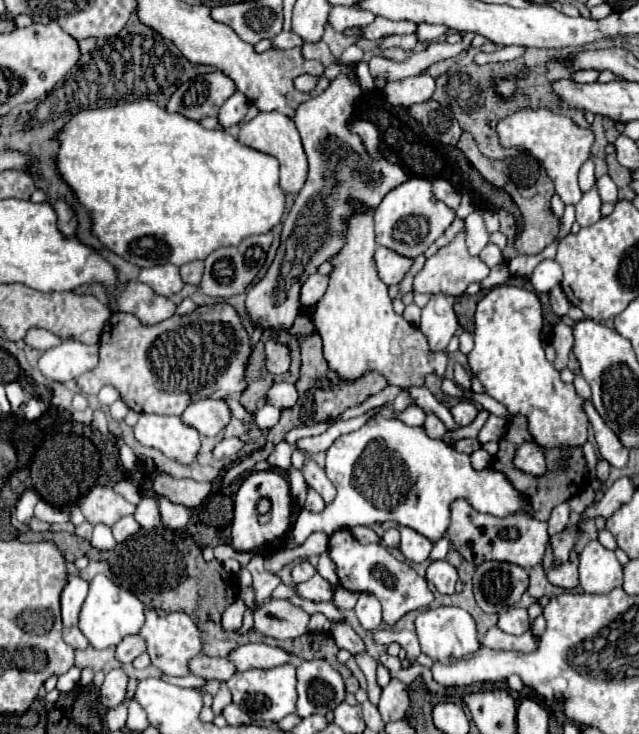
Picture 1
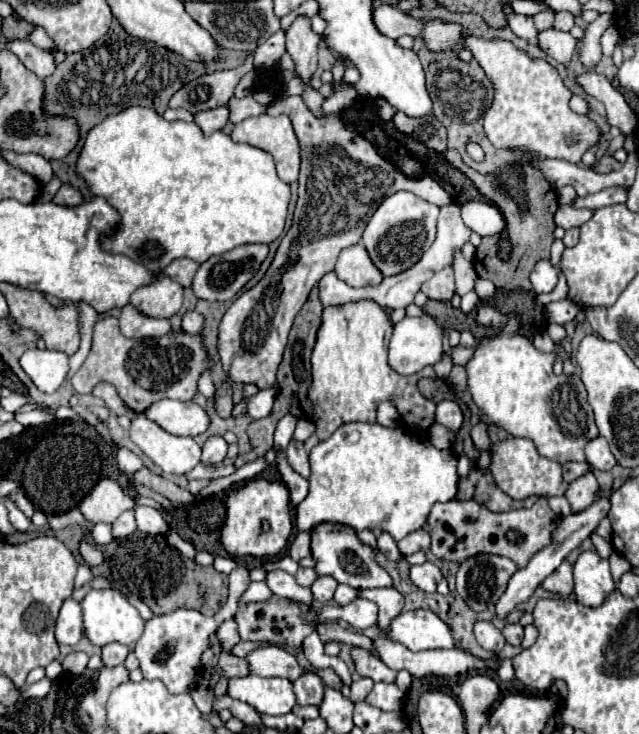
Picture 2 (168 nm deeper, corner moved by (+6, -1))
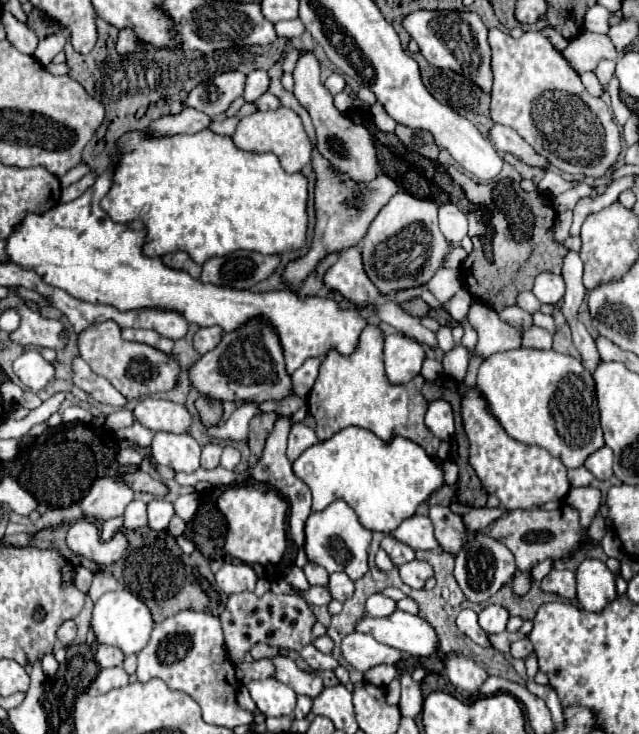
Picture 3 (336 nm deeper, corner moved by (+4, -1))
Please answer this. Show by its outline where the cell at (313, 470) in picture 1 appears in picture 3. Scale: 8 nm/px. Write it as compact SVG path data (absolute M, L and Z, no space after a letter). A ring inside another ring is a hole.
M296 423L290 429L290 437L288 437L288 459L296 461L302 455L302 451L312 447L314 443L318 443L314 429L306 427L304 423Z

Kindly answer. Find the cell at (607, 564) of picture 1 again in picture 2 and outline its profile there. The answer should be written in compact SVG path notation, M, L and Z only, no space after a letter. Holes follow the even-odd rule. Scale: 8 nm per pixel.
M584 551L574 563L574 593L578 603L586 607L600 607L604 599L616 589L610 565L596 551Z

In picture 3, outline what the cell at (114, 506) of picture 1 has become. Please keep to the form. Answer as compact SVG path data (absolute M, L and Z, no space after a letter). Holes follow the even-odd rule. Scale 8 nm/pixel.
M102 477L98 479L98 483L94 483L94 487L90 489L90 495L86 495L86 499L82 499L82 511L86 517L94 517L96 521L106 521L112 517L122 517L126 505L134 499L134 493L128 485L118 483L110 477Z

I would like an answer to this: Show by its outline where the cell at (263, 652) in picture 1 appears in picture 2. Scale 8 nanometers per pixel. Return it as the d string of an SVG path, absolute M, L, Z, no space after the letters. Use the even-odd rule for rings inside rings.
M266 645L256 651L252 651L246 661L250 663L252 673L260 677L284 677L290 681L296 681L304 669L298 665L296 657L288 651L284 651L278 645Z

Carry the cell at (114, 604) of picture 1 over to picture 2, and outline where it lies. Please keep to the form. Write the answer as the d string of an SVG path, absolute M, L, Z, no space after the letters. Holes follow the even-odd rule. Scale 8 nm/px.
M92 589L82 601L82 615L84 615L84 631L88 639L98 647L104 647L108 643L124 643L128 647L134 647L136 639L140 639L144 631L144 619L140 617L138 609L132 607L118 591Z

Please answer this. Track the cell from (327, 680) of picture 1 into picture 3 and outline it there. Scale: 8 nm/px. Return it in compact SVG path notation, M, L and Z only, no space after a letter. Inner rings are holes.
M298 695L298 705L294 709L294 717L306 717L312 709L312 699L308 695Z

